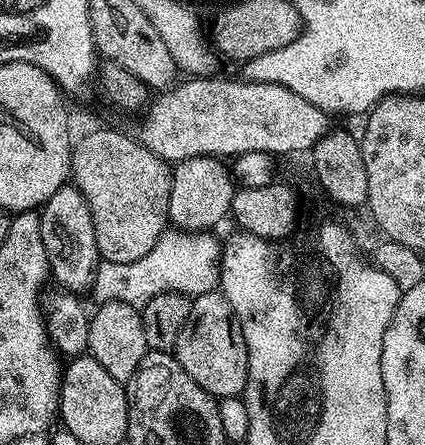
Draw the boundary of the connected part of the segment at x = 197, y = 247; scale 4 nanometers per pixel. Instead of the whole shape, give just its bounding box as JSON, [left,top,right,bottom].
[91,232,221,308]

